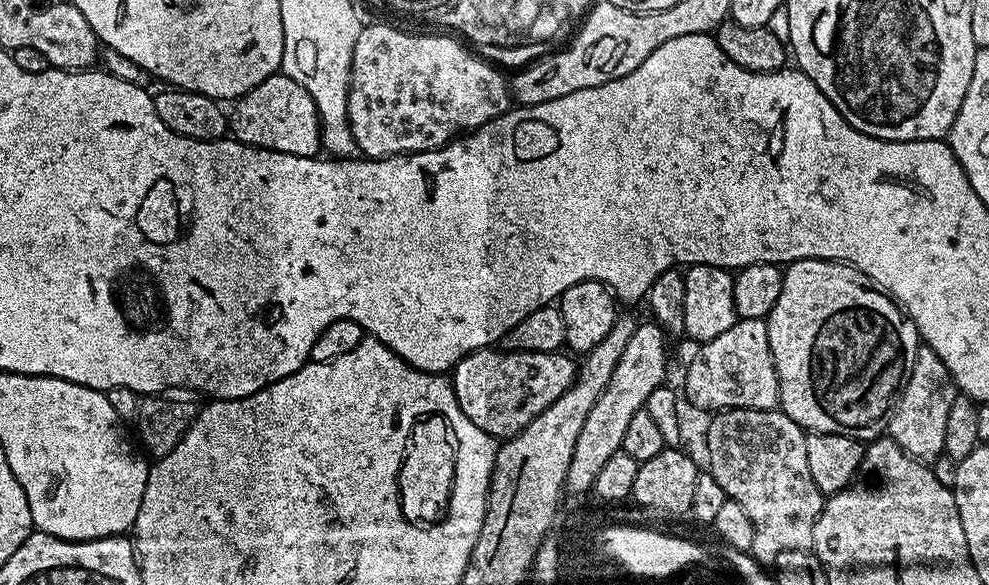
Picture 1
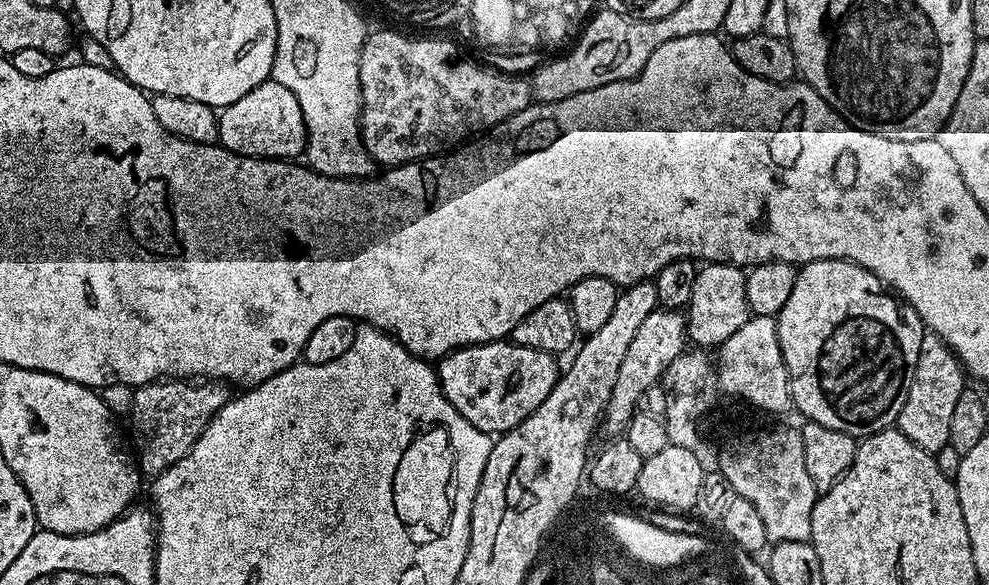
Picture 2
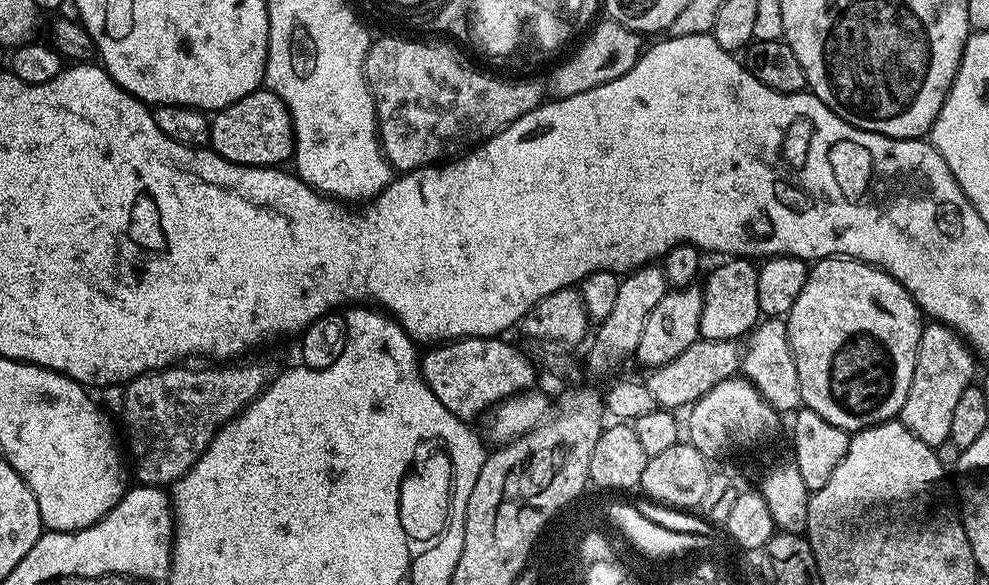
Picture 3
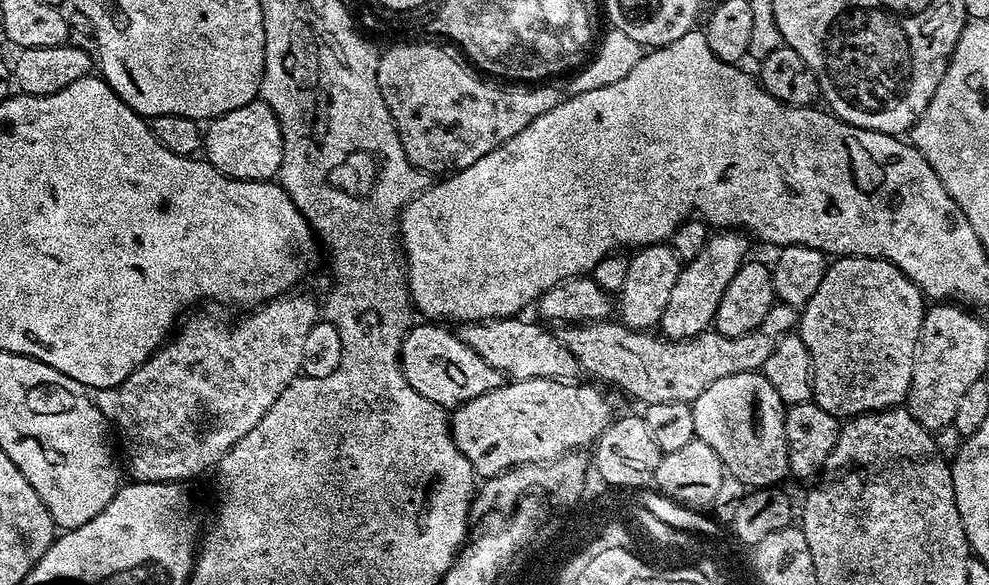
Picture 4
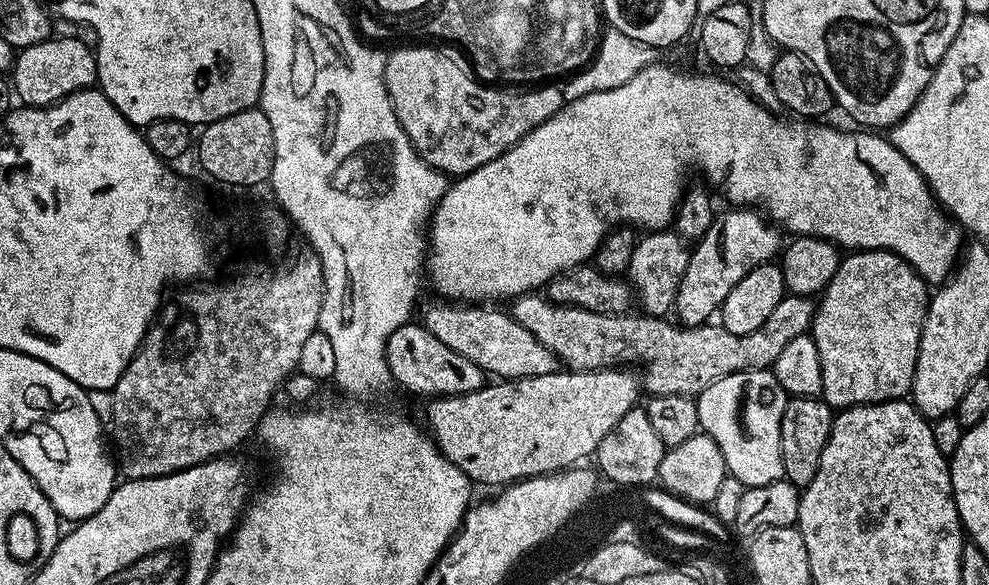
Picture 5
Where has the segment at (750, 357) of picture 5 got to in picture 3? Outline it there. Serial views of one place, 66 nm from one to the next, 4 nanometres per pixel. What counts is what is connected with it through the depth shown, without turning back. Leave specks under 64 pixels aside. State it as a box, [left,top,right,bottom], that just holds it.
[646,340,742,410]

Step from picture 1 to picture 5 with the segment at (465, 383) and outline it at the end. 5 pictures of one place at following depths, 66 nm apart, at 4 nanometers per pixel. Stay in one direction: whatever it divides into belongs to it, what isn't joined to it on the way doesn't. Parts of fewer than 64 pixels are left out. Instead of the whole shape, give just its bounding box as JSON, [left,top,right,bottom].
[386,322,486,398]

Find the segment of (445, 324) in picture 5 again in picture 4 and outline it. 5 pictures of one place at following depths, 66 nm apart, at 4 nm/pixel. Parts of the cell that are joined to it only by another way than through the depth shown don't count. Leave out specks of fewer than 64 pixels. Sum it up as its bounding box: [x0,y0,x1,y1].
[458,316,584,383]

